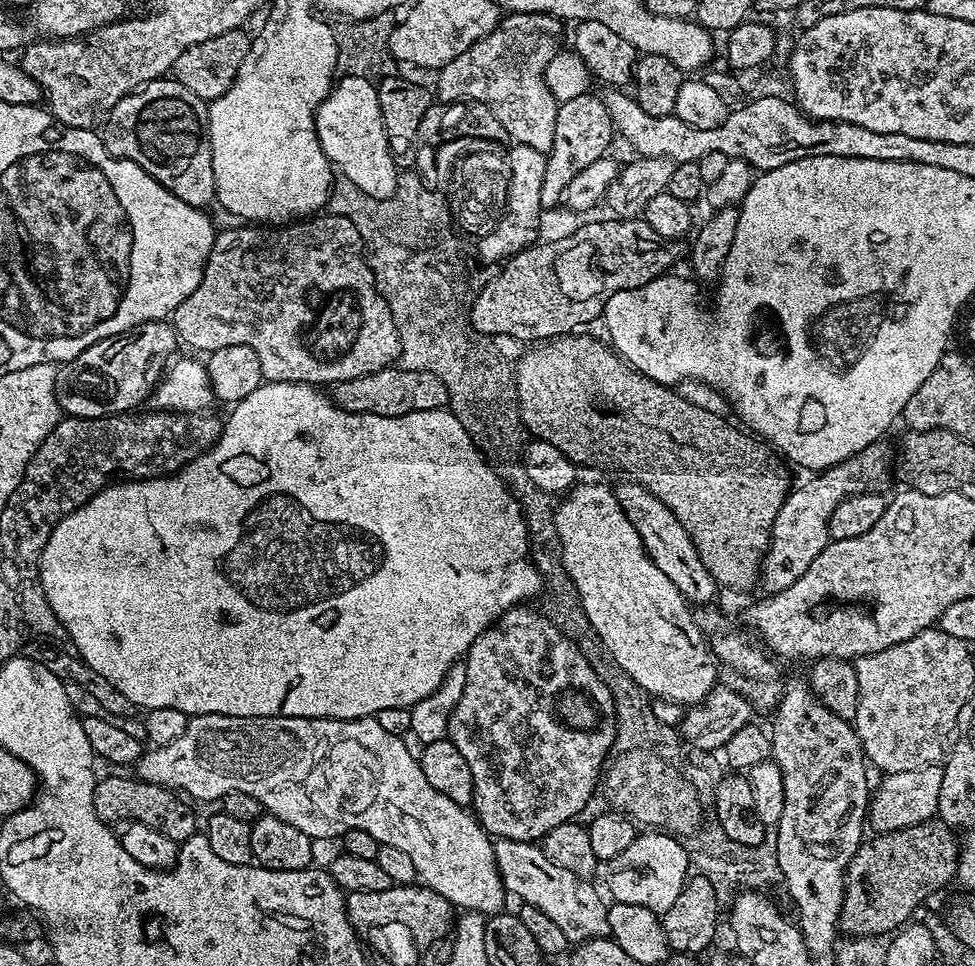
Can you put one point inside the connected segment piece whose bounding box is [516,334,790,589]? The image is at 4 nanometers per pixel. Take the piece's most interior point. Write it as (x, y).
(726, 487)

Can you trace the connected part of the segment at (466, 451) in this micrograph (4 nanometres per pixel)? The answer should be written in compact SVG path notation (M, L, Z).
M265 382L254 394L246 394L242 402L238 402L226 416L224 433L220 435L214 447L195 456L191 464L185 464L179 472L171 474L156 474L153 480L132 480L129 484L109 483L98 494L94 494L84 503L83 508L67 512L54 526L40 559L40 581L46 594L46 602L50 602L50 610L58 618L60 628L68 631L70 639L76 643L75 655L84 660L91 668L98 670L110 686L122 690L126 698L135 704L137 709L161 708L170 706L170 710L182 710L189 716L202 714L226 714L238 718L266 718L267 716L301 716L302 718L326 718L327 720L363 720L375 717L377 712L390 706L411 708L422 698L434 694L440 689L444 675L450 671L453 664L467 657L470 646L479 636L488 631L499 621L504 613L511 608L523 605L531 596L536 596L545 587L539 570L532 565L528 550L528 527L524 514L520 510L520 501L508 489L505 477L499 476L497 469L484 459L483 452L470 438L468 431L458 422L458 418L447 408L438 410L422 410L411 412L405 416L379 416L378 414L350 414L332 403L327 395L324 396L319 387L310 384L295 384L294 382Z

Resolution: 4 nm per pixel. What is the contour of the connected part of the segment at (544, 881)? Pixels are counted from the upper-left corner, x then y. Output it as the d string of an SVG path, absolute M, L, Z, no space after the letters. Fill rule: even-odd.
M497 839L494 847L496 865L505 889L511 895L513 892L520 902L542 910L542 914L547 914L573 945L579 946L586 940L599 940L609 935L609 905L604 904L603 898L596 893L592 880L578 878L578 874L570 874L570 870L550 862L550 858L544 856L543 847L535 843L526 840Z

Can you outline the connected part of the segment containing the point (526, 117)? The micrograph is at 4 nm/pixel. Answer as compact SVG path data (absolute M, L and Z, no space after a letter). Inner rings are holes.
M508 12L496 23L496 28L490 30L490 34L474 42L470 50L458 54L454 62L435 73L435 95L446 104L469 102L468 100L473 100L476 104L485 104L489 117L505 128L509 141L534 146L534 150L546 154L550 146L554 146L554 118L558 102L546 86L544 71L546 62L550 62L550 58L554 58L558 50L556 39L560 36L560 27L561 21L547 12Z

